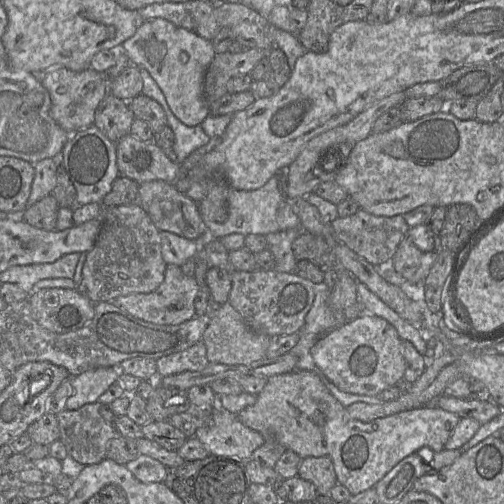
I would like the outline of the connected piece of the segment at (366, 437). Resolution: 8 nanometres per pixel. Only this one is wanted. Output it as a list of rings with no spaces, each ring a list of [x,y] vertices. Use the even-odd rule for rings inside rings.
[[[294,370],[267,378],[263,390],[253,405],[243,409],[237,418],[247,427],[259,432],[266,441],[276,441],[285,450],[295,452],[302,459],[329,457],[333,463],[337,483],[345,486],[352,495],[374,488],[395,465],[422,448],[435,452],[444,449],[446,442],[461,419],[458,415],[439,407],[419,407],[370,422],[349,418],[344,407],[311,371]]]

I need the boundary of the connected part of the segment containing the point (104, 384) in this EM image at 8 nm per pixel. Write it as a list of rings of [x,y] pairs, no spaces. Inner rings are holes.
[[[100,367],[70,377],[73,393],[66,401],[66,410],[77,410],[86,404],[97,402],[118,381],[120,374],[118,367]]]

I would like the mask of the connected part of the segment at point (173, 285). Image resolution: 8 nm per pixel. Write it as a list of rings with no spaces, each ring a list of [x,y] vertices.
[[[167,264],[163,282],[152,292],[115,298],[112,303],[132,316],[158,325],[178,325],[196,316],[194,301],[200,287],[194,277],[186,276],[180,266]]]

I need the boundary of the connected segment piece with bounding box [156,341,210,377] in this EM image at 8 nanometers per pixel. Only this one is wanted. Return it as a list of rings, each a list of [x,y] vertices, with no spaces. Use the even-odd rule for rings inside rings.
[[[202,341],[190,348],[156,360],[158,376],[172,376],[183,372],[201,371],[210,364]]]

